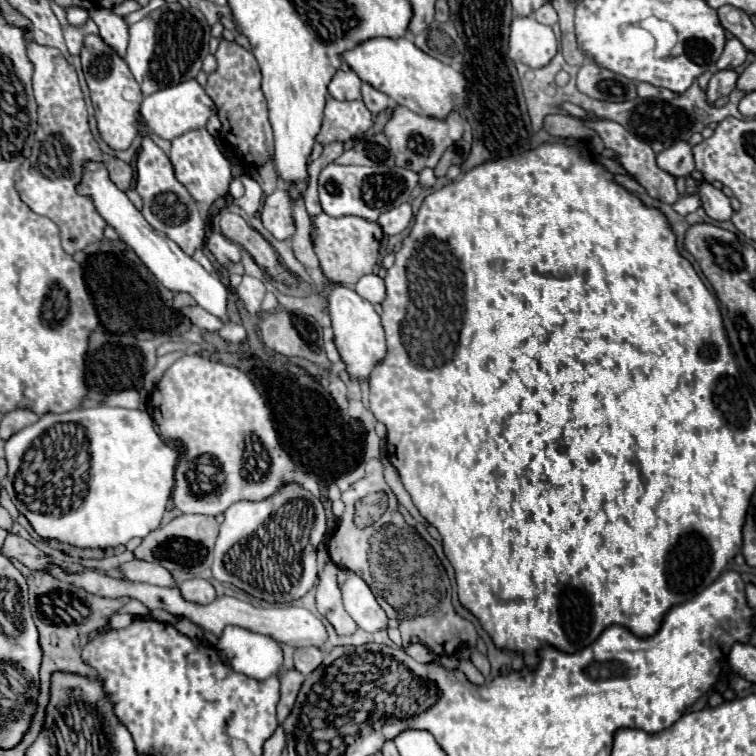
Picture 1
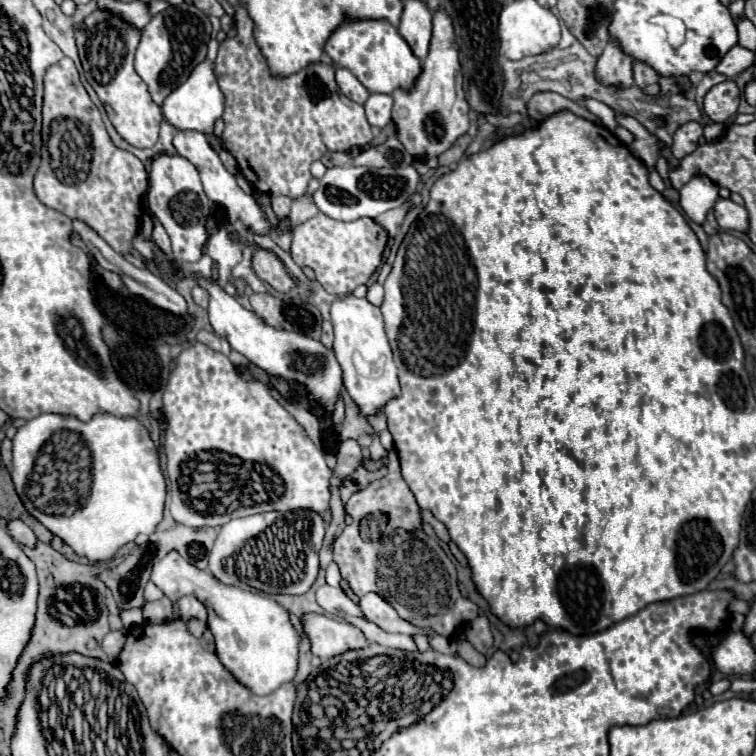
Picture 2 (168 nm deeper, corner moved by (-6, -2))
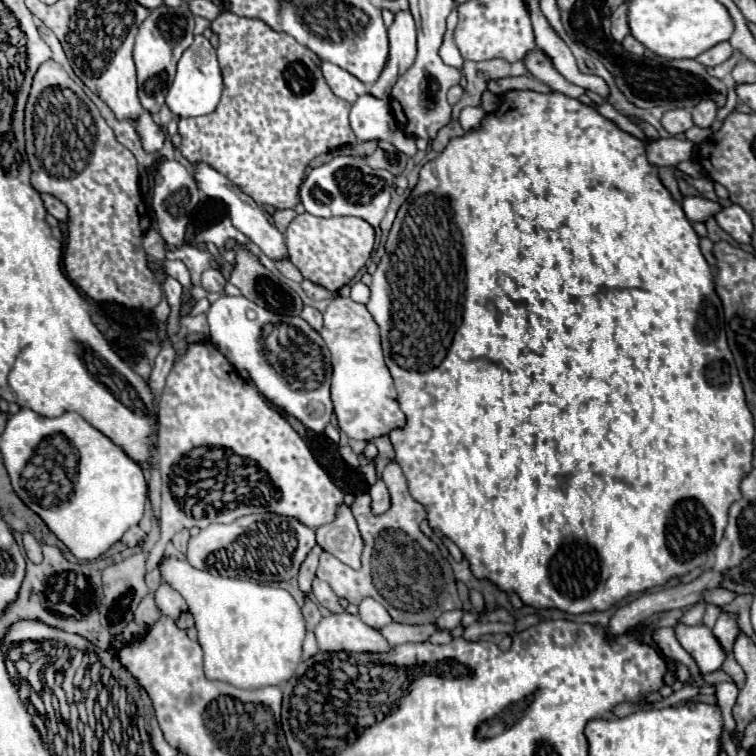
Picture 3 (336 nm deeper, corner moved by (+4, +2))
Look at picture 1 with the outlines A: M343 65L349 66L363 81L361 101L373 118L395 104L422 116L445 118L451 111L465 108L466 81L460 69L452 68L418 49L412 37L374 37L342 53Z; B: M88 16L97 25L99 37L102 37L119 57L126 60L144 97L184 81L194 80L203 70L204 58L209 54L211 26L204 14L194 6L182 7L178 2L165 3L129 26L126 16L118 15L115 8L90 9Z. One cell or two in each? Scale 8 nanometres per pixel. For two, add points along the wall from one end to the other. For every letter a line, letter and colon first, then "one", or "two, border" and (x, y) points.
A: two, border (363, 83), (368, 82), (387, 94), (395, 103)
B: two, border (129, 26), (128, 42), (124, 57)

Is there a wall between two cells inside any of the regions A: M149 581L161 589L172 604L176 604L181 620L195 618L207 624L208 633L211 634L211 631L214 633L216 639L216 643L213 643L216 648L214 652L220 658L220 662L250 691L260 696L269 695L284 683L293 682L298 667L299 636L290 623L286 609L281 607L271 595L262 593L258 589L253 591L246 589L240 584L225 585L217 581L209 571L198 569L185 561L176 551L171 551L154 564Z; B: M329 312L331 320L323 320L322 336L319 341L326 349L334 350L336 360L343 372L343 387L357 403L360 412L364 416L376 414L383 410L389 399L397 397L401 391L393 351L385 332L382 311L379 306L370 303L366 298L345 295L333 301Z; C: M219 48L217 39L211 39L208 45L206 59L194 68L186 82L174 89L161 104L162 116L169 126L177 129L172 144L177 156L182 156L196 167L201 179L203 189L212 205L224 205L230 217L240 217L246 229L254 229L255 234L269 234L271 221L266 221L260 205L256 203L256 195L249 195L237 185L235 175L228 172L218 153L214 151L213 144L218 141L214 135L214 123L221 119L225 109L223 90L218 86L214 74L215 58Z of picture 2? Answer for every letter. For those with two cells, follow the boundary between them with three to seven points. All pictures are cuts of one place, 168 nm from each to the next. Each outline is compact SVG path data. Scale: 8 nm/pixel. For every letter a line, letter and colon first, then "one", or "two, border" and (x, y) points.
A: two, border (176, 603), (182, 596), (194, 594), (207, 609), (206, 622)
B: two, border (331, 320), (333, 335), (333, 349)
C: two, border (177, 130), (198, 130), (213, 143)

